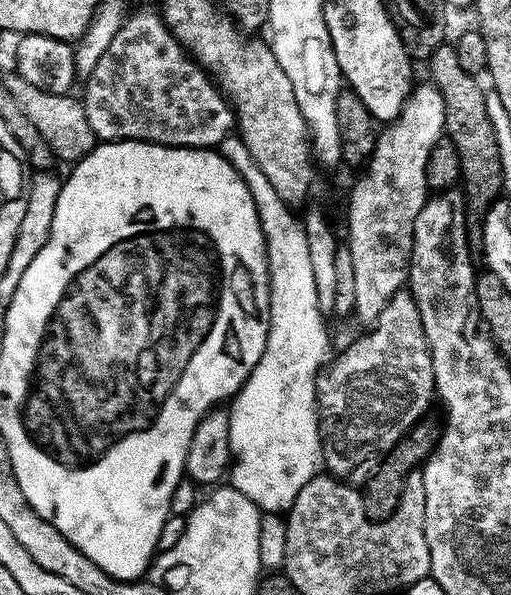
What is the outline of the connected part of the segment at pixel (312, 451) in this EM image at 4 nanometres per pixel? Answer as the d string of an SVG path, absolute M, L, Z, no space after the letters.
M240 137L223 138L218 153L232 163L246 188L250 188L264 243L268 245L266 348L244 387L230 402L230 485L242 492L242 496L254 500L261 511L280 514L291 510L294 500L298 500L298 492L322 470L324 449L320 447L318 372L329 357L328 326L324 323L326 316L318 308L310 244L306 244L303 221L295 218L293 207L274 192L270 180L266 180L262 168L254 164L254 156L250 156Z

